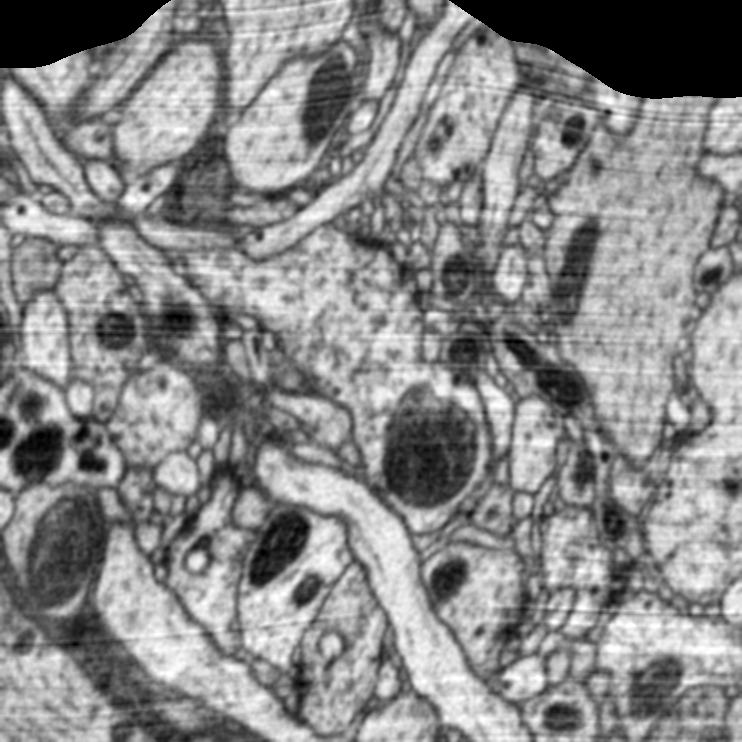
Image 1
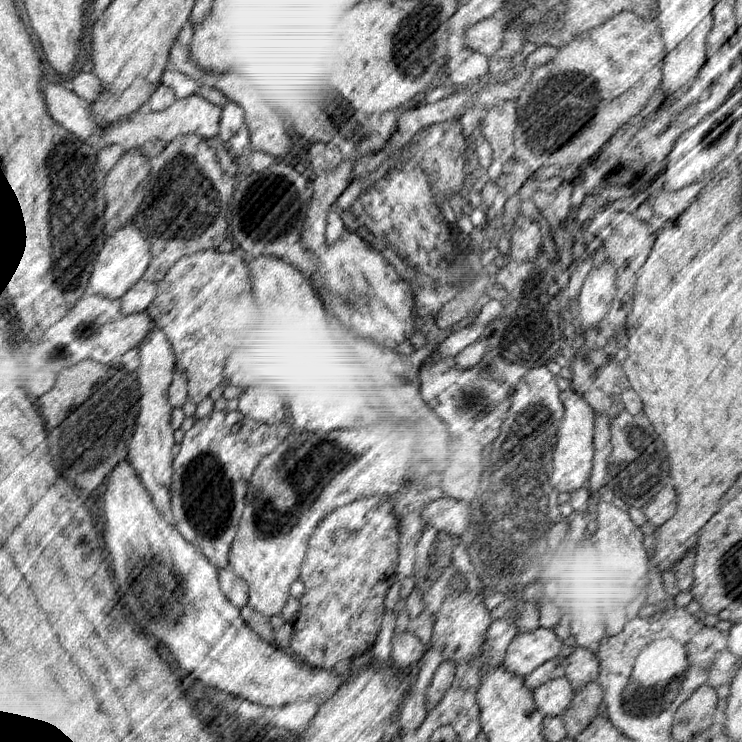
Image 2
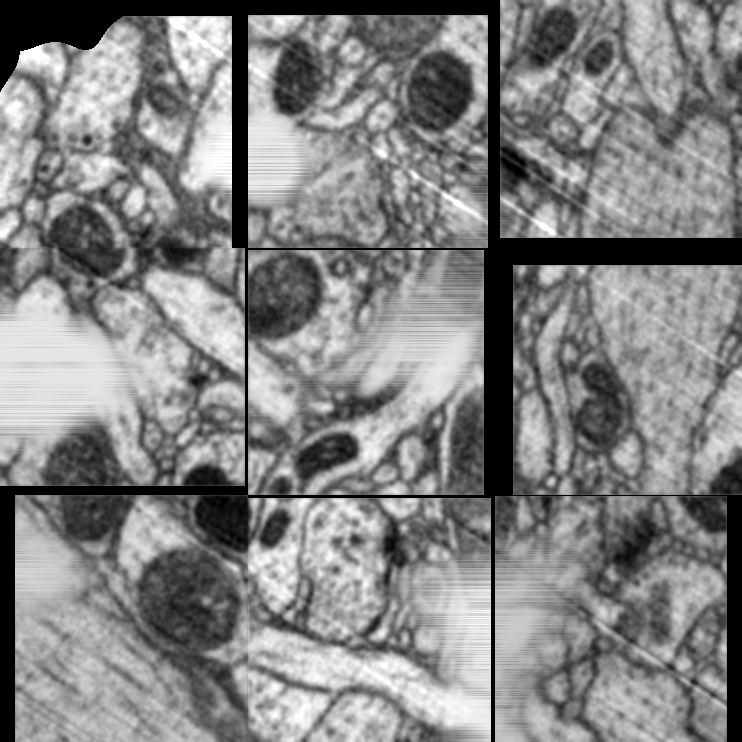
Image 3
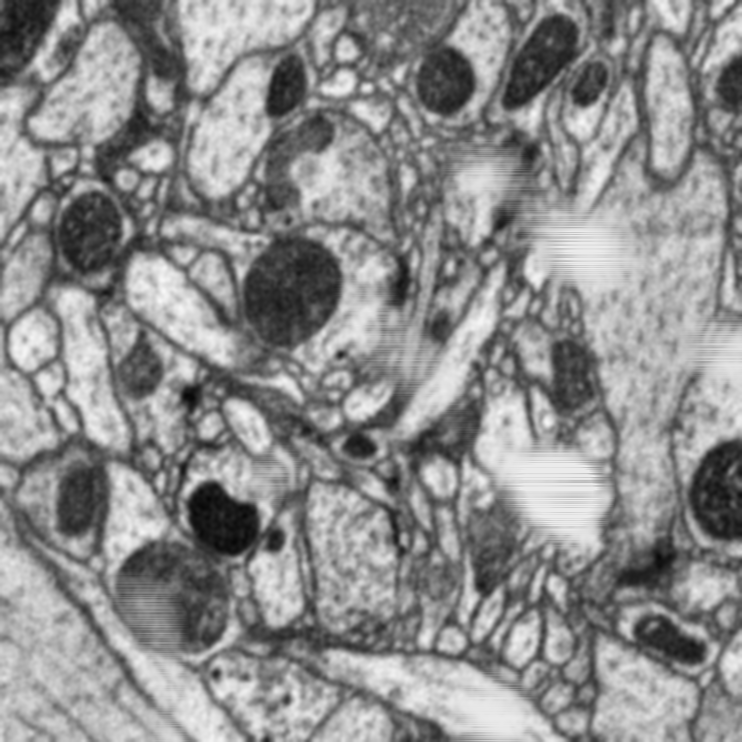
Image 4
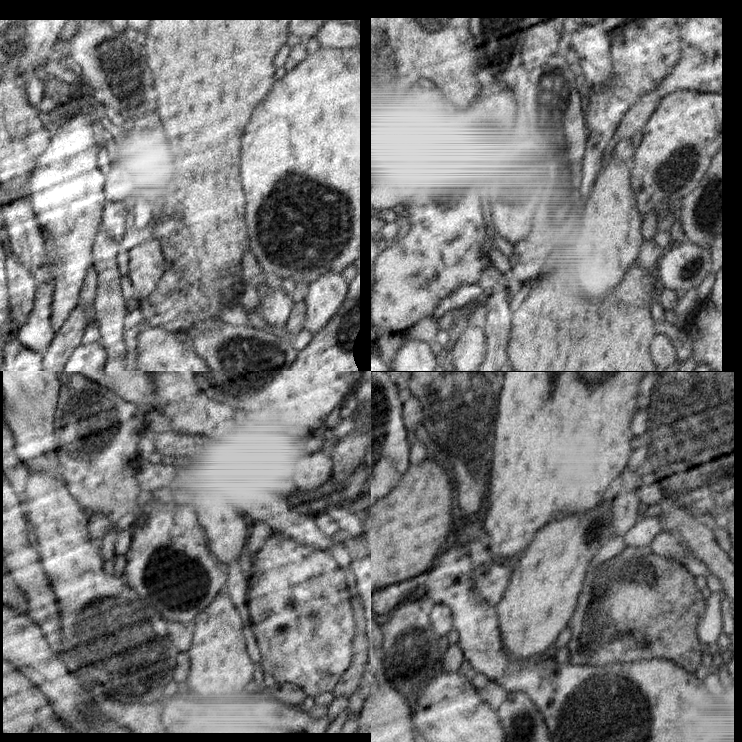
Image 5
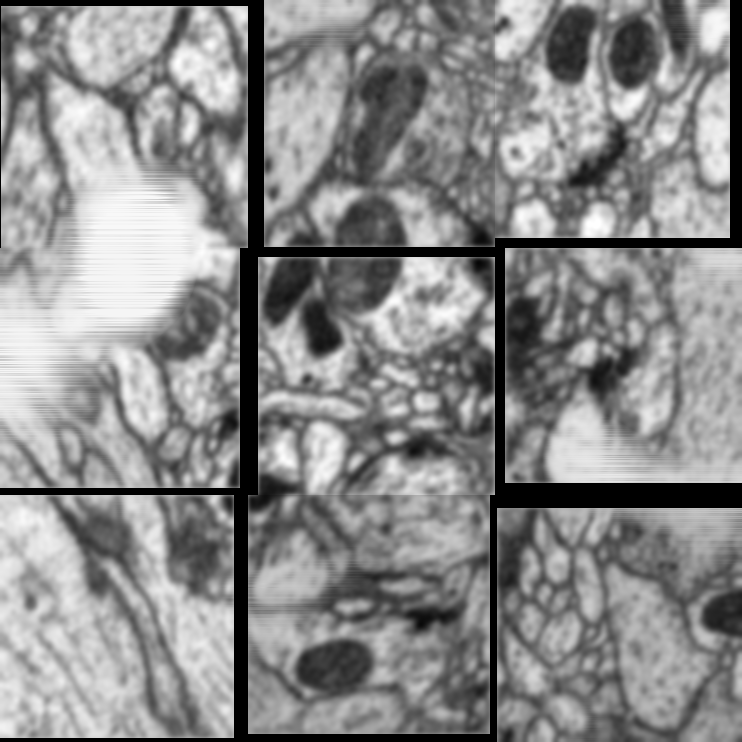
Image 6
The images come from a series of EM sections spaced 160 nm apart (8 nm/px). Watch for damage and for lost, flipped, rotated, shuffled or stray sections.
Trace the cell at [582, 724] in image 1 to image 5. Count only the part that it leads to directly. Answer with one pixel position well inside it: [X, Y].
[110, 307]

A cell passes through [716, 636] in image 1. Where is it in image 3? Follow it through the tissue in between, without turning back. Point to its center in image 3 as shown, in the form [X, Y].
[669, 592]

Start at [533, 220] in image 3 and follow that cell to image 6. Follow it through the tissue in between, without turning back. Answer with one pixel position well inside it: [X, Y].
[598, 220]

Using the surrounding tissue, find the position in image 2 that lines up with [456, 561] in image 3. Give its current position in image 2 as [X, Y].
[464, 576]

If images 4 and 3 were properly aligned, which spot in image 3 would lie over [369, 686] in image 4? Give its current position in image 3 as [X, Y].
[365, 689]

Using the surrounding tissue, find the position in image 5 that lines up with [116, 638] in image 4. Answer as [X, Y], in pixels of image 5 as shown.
[64, 688]

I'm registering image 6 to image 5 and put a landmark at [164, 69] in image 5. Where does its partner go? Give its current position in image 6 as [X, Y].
[690, 296]

